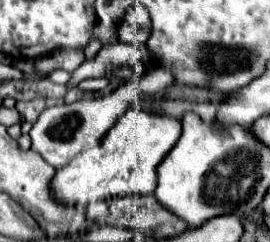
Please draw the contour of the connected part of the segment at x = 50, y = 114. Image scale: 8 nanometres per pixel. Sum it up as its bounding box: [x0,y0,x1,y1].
[29,66,173,168]

